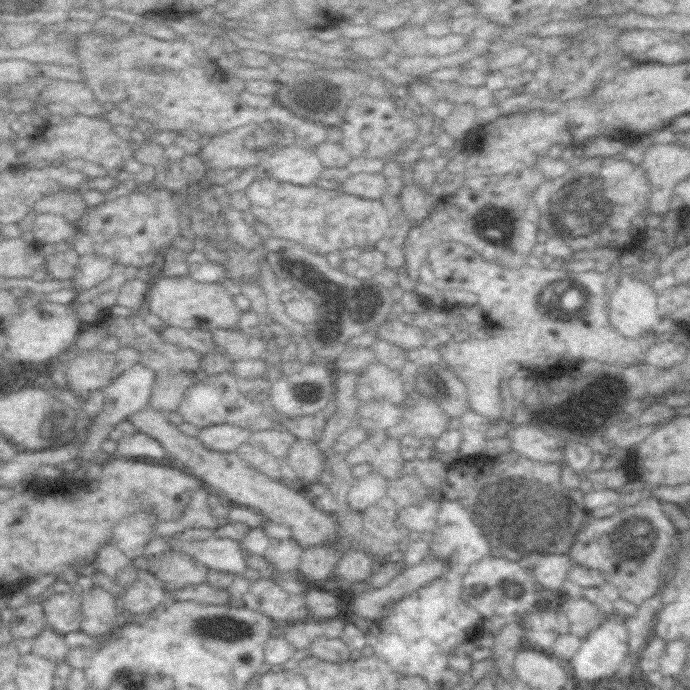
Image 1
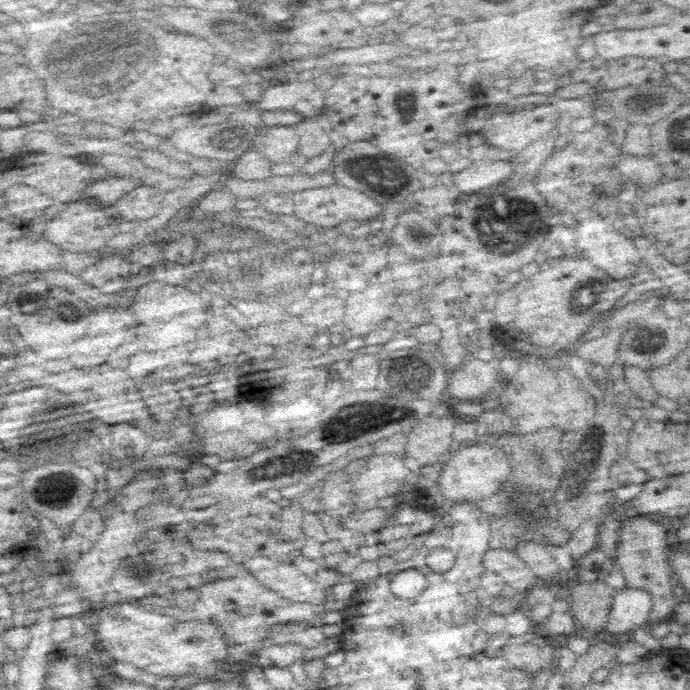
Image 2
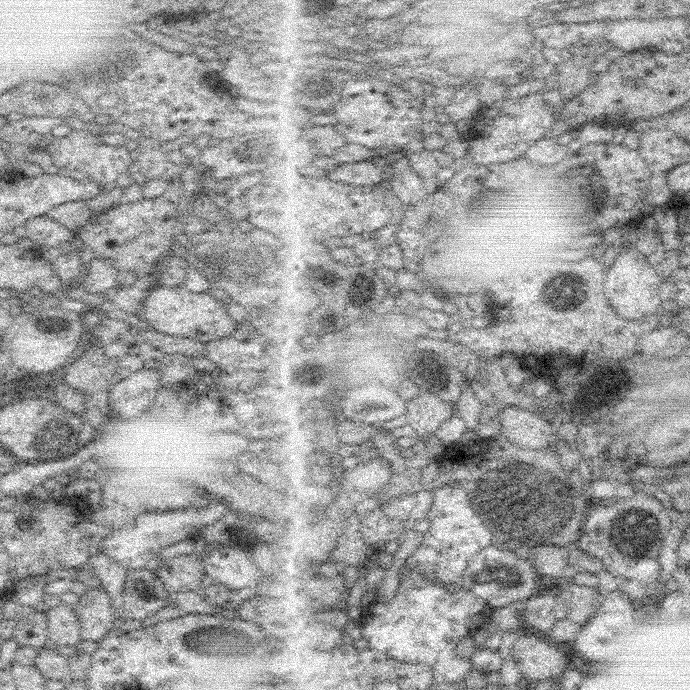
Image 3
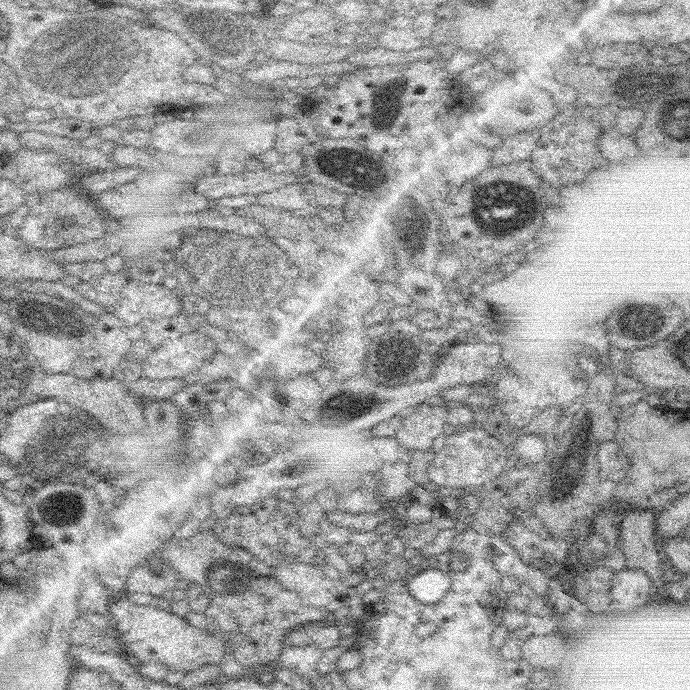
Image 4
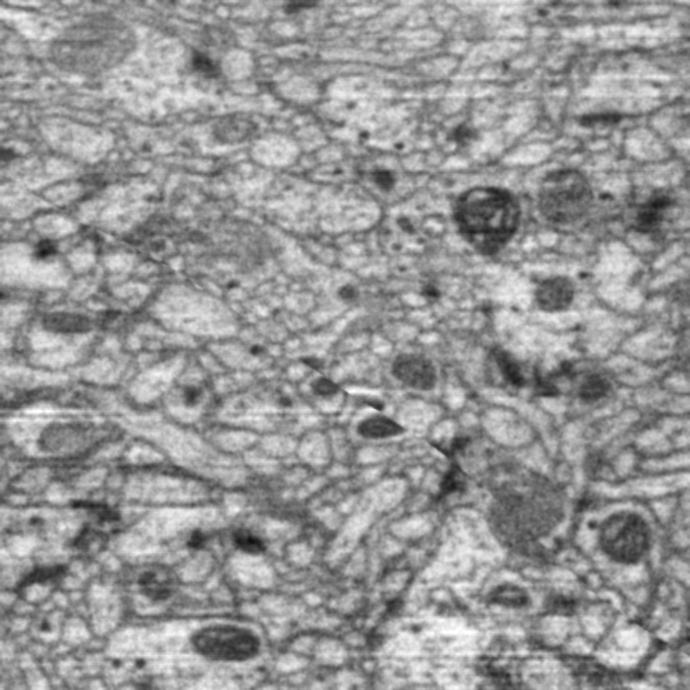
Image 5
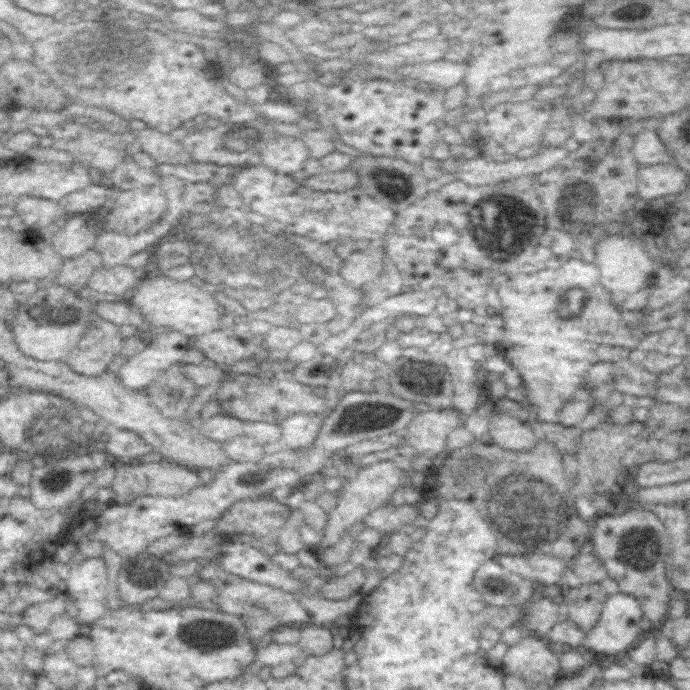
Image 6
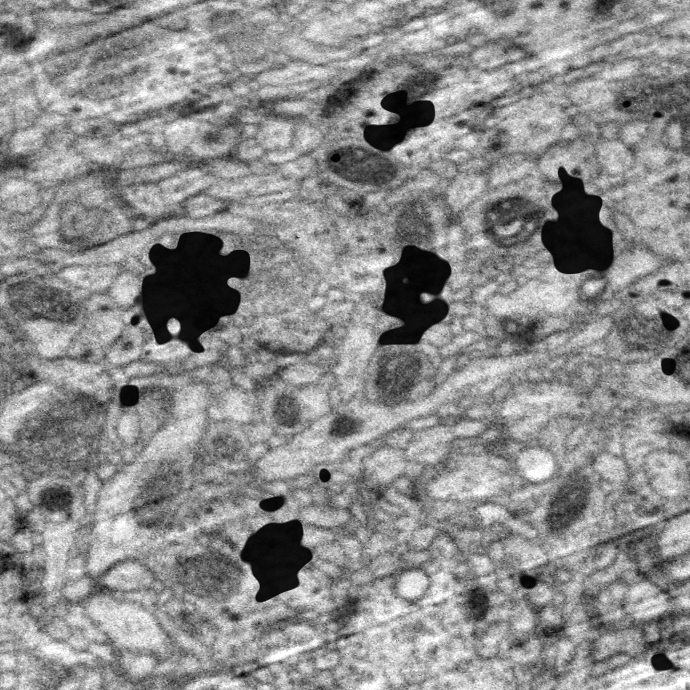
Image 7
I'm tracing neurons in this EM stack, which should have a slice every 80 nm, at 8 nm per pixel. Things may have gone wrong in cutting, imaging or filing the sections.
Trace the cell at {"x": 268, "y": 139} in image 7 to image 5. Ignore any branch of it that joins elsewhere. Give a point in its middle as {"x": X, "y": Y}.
{"x": 266, "y": 151}

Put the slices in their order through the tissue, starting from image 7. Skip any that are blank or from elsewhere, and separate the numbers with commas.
7, 4, 2, 6, 5, 3, 1

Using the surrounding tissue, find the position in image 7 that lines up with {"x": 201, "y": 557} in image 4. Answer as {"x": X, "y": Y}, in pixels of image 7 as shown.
{"x": 181, "y": 556}

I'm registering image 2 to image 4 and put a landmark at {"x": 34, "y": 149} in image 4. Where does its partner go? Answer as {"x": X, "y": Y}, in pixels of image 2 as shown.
{"x": 54, "y": 151}

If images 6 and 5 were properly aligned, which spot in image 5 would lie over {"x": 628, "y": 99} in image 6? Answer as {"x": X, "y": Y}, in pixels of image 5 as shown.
{"x": 616, "y": 90}

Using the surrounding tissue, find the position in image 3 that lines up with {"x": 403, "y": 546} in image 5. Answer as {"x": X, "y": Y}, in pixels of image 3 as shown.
{"x": 390, "y": 527}

